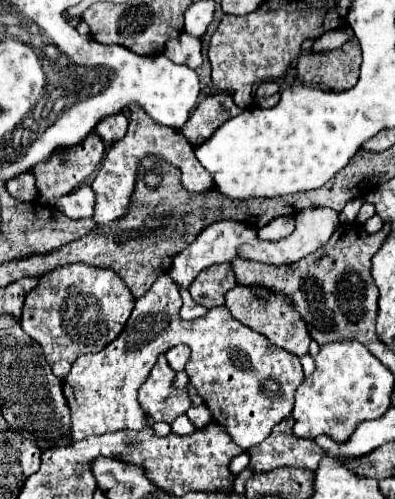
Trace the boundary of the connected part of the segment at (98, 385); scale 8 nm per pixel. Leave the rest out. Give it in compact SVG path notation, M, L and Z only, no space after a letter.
M160 275L150 287L150 291L136 301L134 311L118 339L114 339L110 345L106 345L98 353L82 355L72 363L70 373L64 377L64 397L72 411L72 441L82 441L90 435L102 435L110 431L120 429L140 429L146 425L144 411L138 403L138 387L144 385L148 373L150 373L150 343L184 343L192 349L192 357L188 361L186 373L190 377L192 387L196 393L204 399L204 405L210 409L212 419L226 429L226 433L232 437L232 441L248 451L250 447L264 441L272 427L280 423L284 417L292 413L294 407L294 393L298 385L302 383L302 363L300 357L290 355L288 351L282 351L274 347L264 335L252 331L250 327L238 323L228 315L224 307L210 309L206 317L194 319L194 321L182 321L180 308L182 298L178 287L174 287L174 281L168 275Z

